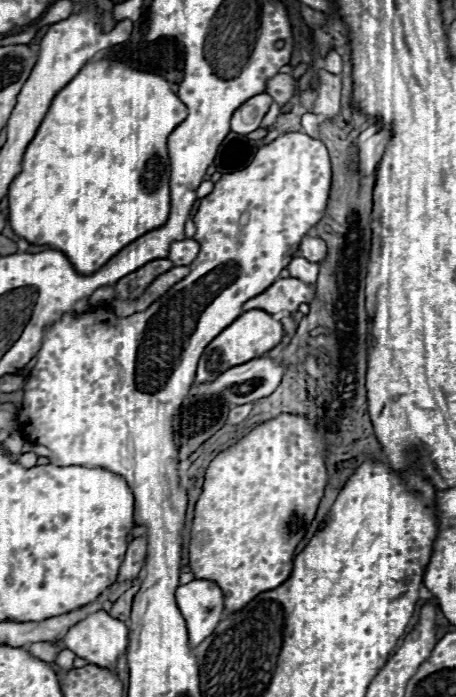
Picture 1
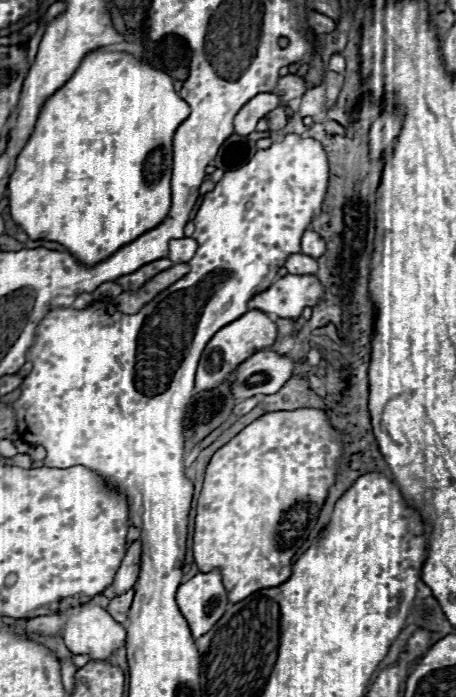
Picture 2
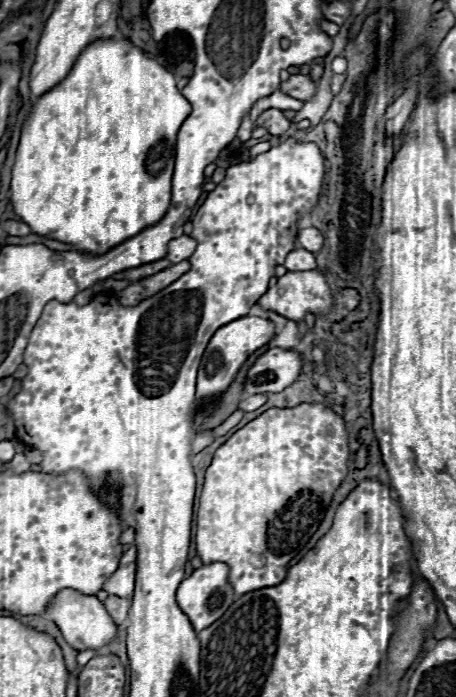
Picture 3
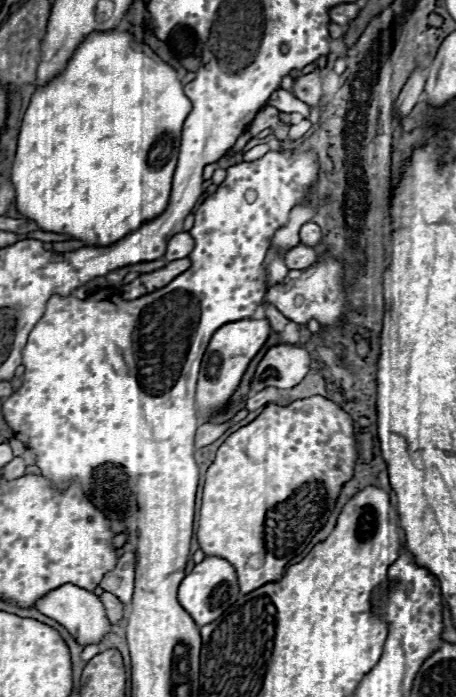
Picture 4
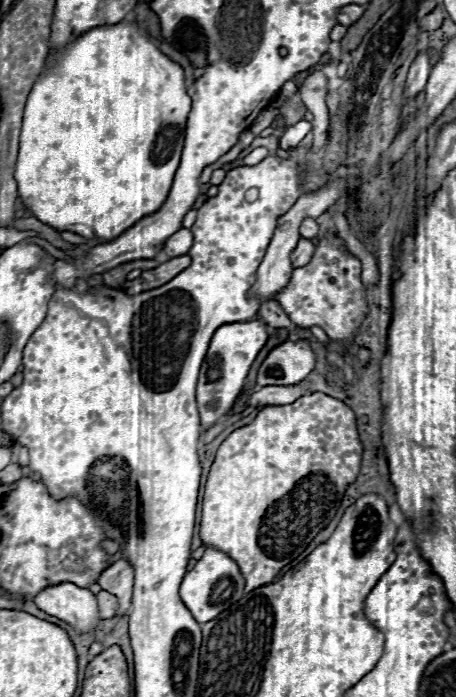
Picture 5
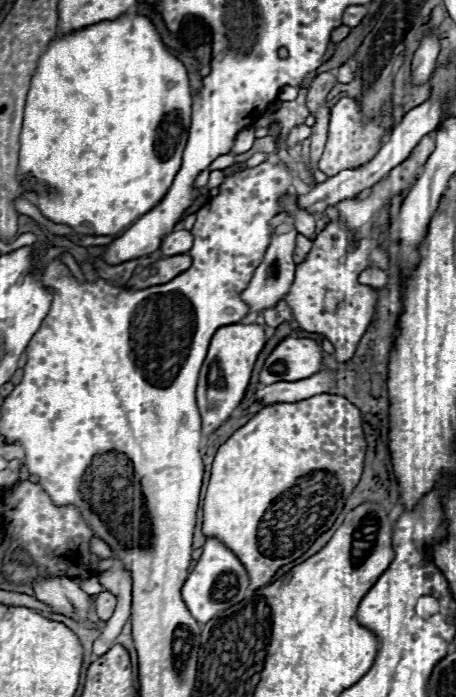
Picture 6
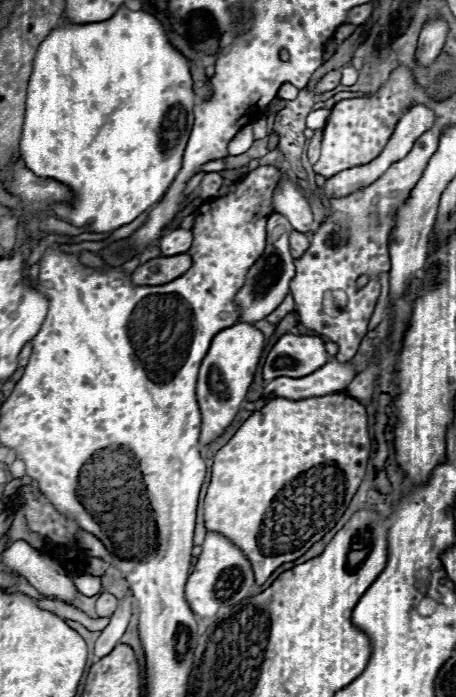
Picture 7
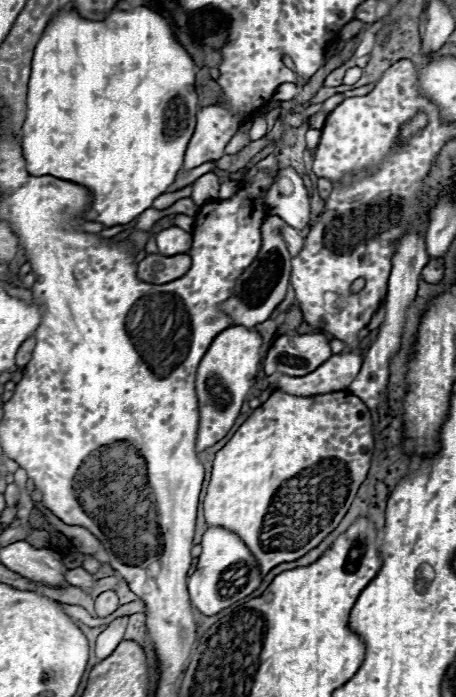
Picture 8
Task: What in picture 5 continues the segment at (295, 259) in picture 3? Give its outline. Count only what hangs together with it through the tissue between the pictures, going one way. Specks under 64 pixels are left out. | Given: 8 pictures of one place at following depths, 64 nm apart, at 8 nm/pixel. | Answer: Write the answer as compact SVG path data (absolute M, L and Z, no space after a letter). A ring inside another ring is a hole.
M302 238L302 240L298 242L298 246L294 248L294 252L290 254L292 266L294 266L294 268L300 268L300 266L308 264L308 260L312 258L312 254L314 254L314 242Z

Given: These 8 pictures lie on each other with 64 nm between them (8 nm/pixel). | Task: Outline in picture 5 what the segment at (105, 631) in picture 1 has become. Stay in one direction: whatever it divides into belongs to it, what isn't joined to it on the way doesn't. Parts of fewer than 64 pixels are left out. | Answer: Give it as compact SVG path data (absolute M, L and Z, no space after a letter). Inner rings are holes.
M62 582L56 586L44 588L34 598L34 602L46 614L68 622L78 634L96 632L102 620L98 612L96 594L72 582Z

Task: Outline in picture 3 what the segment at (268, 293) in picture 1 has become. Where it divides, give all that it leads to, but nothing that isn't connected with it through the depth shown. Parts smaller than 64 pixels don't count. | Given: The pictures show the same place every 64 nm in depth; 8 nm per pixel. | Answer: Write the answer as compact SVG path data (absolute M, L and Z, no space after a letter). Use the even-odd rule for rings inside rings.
M306 270L306 272L286 272L282 278L276 280L274 286L268 288L268 292L264 296L260 296L260 300L256 302L262 310L272 310L288 320L302 320L306 316L306 312L312 314L326 314L332 308L332 292L328 288L326 278L322 276L320 270Z

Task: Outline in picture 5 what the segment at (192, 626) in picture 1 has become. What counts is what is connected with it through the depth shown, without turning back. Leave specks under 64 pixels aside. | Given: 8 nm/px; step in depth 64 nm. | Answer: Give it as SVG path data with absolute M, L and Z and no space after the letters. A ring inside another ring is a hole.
M206 548L204 556L184 576L182 586L180 586L180 598L186 604L186 608L192 612L198 624L206 624L208 620L214 620L220 612L230 608L242 596L244 596L244 578L240 574L238 564L230 556L214 548Z

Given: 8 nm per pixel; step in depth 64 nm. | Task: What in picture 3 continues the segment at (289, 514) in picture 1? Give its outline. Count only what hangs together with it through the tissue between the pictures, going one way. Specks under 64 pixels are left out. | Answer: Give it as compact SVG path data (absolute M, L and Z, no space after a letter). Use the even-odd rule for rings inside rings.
M324 404L270 408L240 428L216 450L206 470L196 516L196 552L202 564L224 562L230 568L228 582L234 588L234 596L280 584L288 574L288 562L316 532L334 490L346 478L348 454L344 420Z

